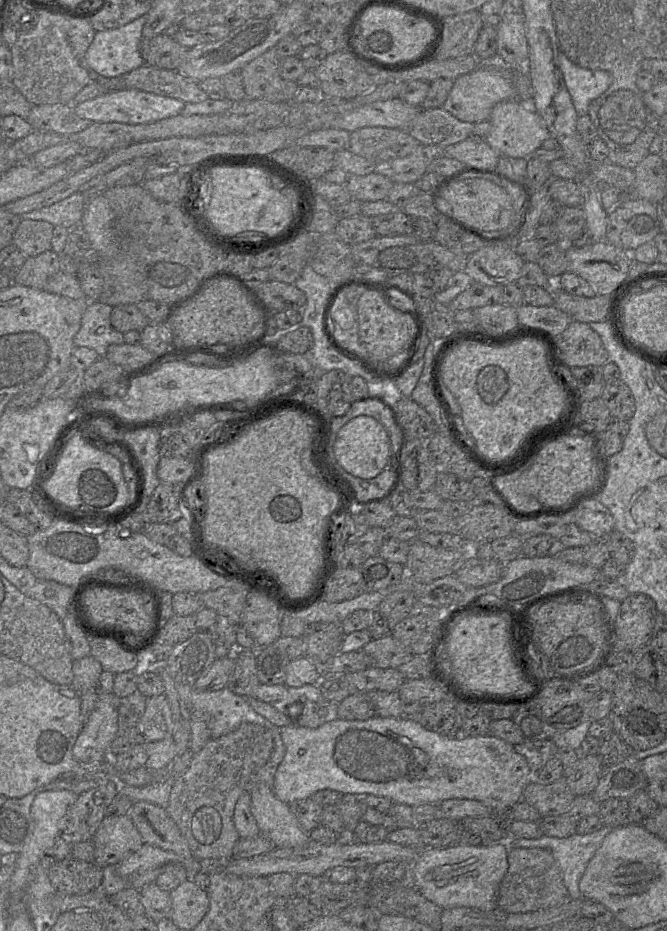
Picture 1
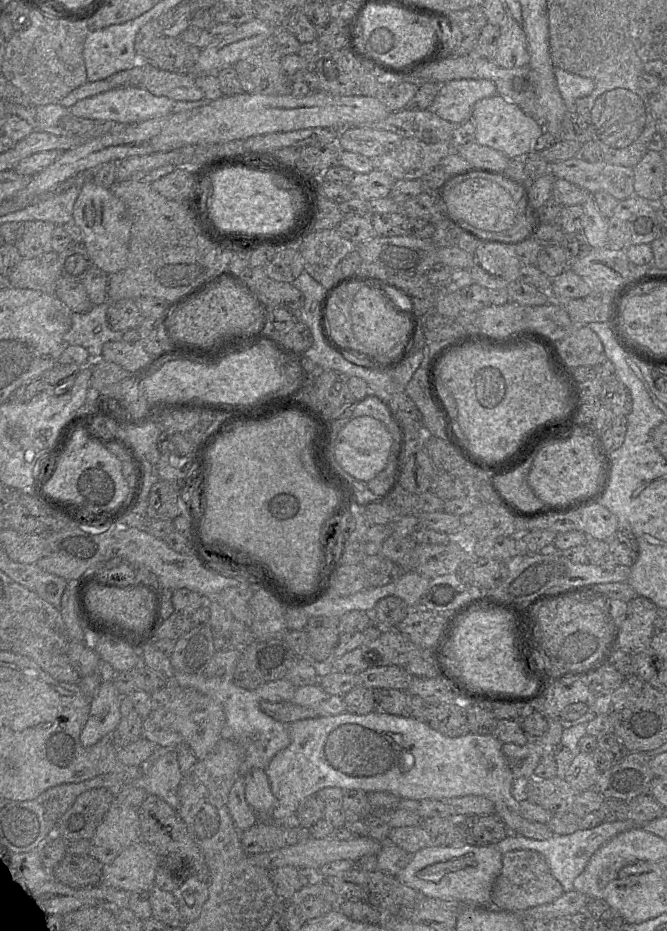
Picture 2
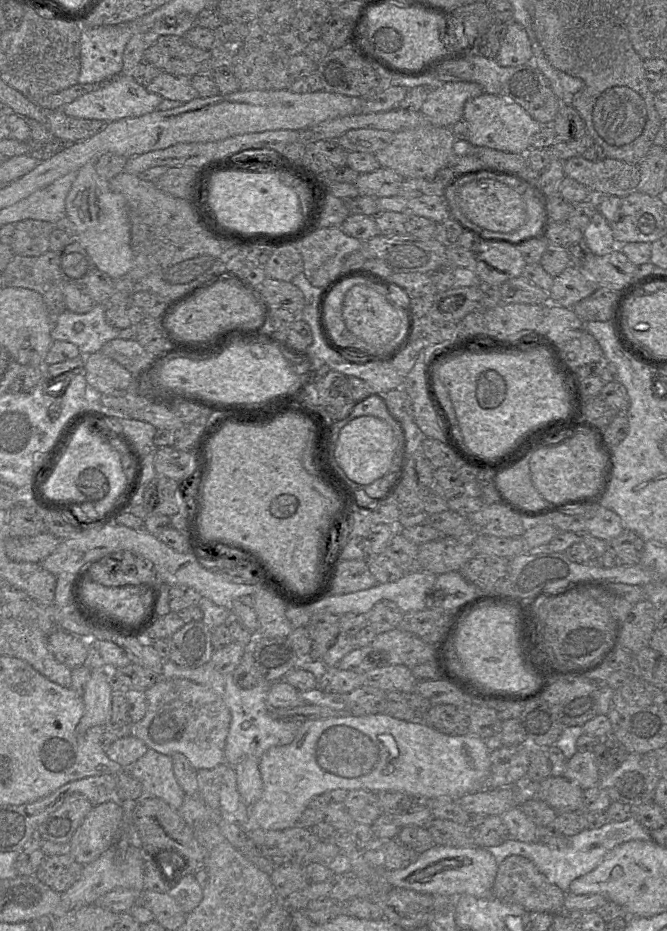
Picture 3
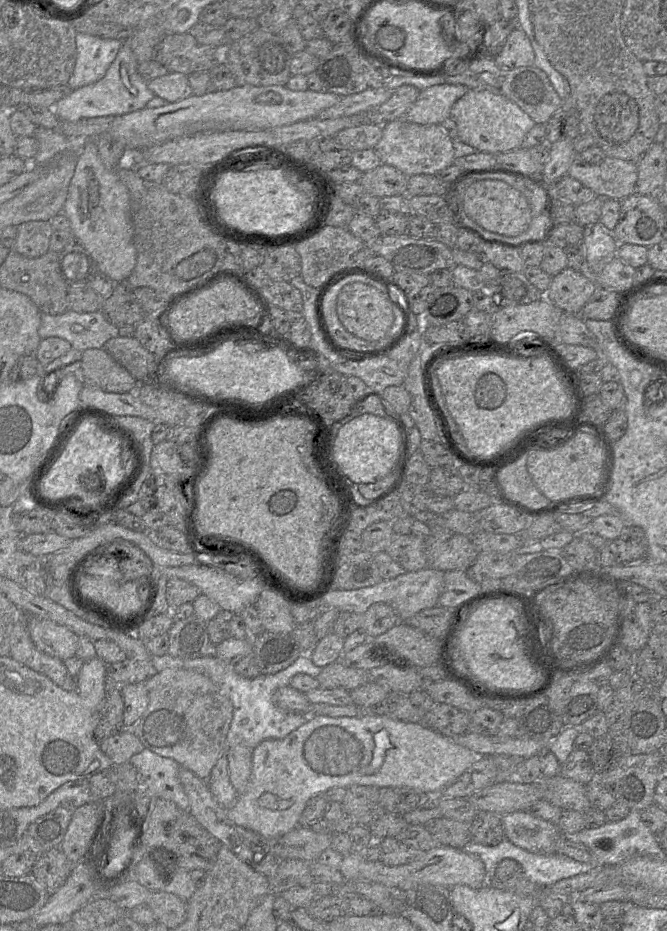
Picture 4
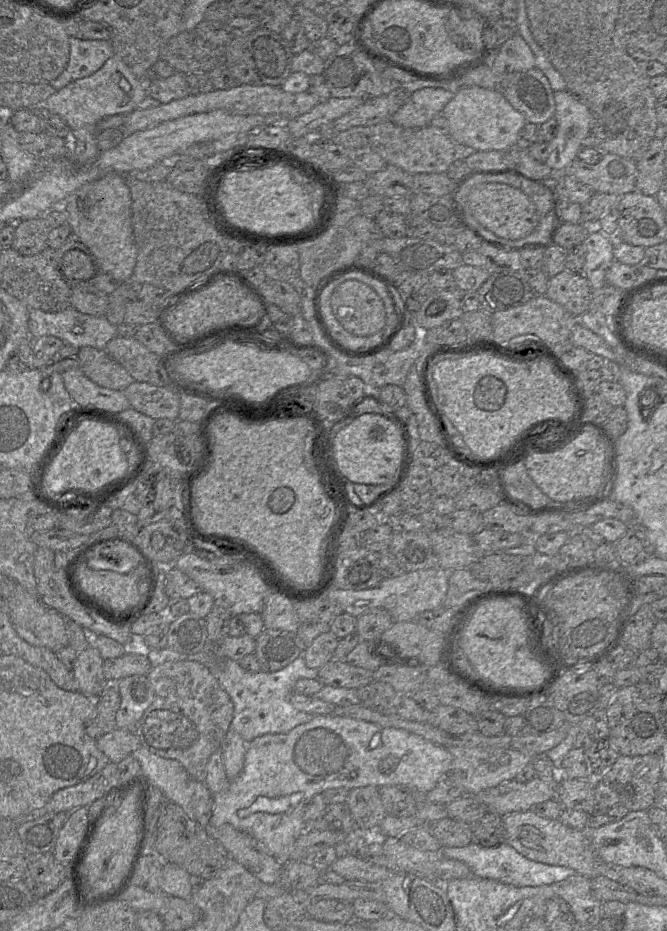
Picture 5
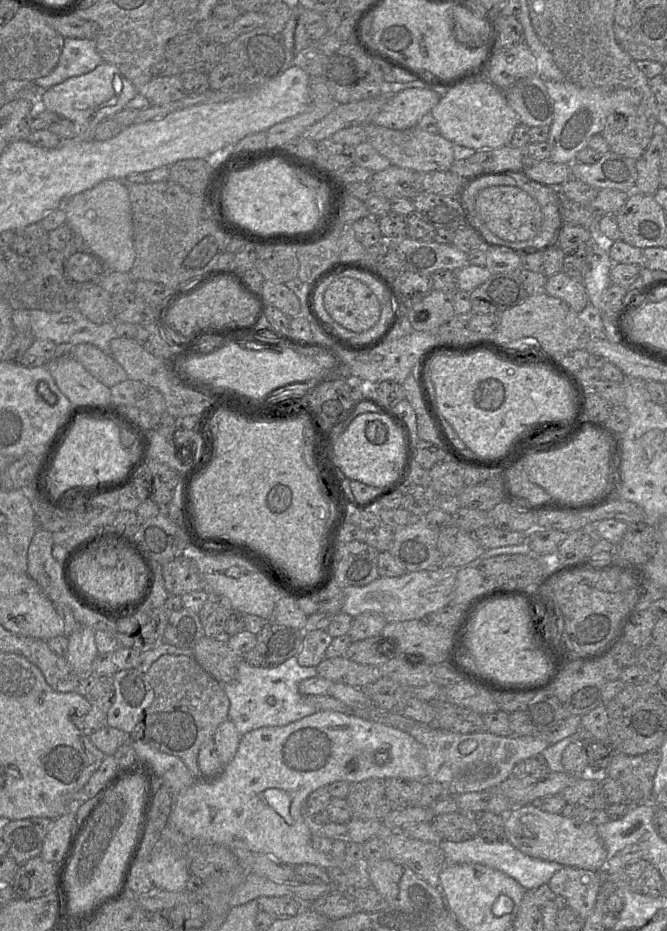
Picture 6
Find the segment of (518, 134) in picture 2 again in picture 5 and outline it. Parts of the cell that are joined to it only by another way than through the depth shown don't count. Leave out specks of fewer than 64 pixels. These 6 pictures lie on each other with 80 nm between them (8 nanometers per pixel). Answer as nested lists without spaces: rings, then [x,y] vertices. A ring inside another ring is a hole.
[[[478,86],[458,88],[444,106],[442,115],[448,122],[448,134],[452,140],[477,151],[507,151],[514,148],[520,129],[526,124],[524,116],[503,95]]]

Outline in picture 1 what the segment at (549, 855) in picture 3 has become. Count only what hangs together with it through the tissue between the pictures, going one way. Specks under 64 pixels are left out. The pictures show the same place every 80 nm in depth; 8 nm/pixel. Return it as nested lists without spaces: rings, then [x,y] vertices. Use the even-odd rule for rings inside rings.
[[[602,826],[600,829],[580,834],[575,832],[567,837],[542,835],[539,838],[509,838],[508,847],[542,848],[553,855],[567,888],[570,899],[583,899],[579,881],[595,851],[610,833],[613,827]]]

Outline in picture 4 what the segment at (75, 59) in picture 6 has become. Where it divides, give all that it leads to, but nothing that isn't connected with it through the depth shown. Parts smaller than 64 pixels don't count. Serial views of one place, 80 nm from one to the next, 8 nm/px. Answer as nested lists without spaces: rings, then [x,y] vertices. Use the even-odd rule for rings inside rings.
[[[77,32],[77,59],[74,71],[67,83],[76,89],[100,80],[116,58],[123,41],[102,38]]]

